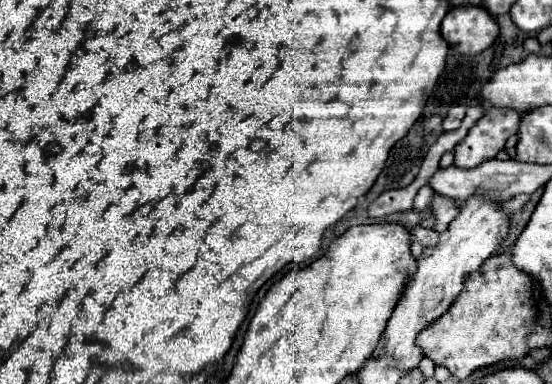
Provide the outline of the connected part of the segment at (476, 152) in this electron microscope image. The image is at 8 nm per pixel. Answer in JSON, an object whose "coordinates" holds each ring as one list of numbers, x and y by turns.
{"coordinates":[[492,109,468,131,466,139,454,149,456,167,476,167,488,159,494,159,506,145,508,137,518,131,520,113,510,109]]}

